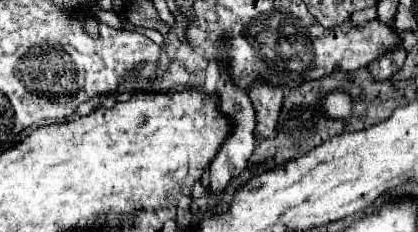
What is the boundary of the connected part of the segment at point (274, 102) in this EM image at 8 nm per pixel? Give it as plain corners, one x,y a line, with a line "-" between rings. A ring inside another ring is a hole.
257,81
257,85
253,85
253,89
249,89
249,97
251,97
255,113
257,113
255,137
257,139
275,137
275,127
277,127
281,103
283,103
283,89

